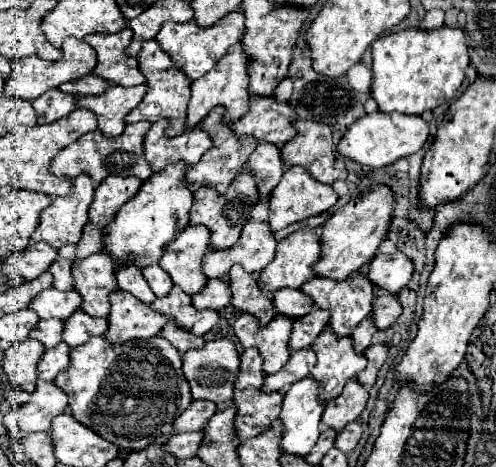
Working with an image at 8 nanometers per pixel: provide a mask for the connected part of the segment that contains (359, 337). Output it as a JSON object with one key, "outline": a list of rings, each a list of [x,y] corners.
{"outline":[[[364,318],[364,322],[360,322],[360,326],[356,326],[356,330],[352,332],[352,346],[354,346],[356,354],[362,354],[370,346],[370,338],[374,332],[376,332],[376,326],[374,326],[372,318]]]}

